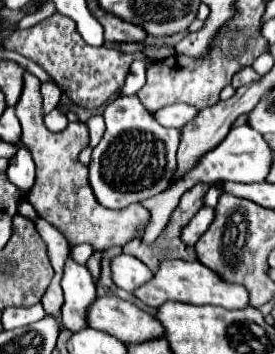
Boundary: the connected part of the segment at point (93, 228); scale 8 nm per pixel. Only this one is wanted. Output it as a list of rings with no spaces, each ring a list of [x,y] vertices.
[[[30,72],[24,76],[24,90],[16,104],[16,116],[22,124],[22,144],[30,148],[36,162],[36,182],[28,194],[28,202],[38,210],[38,214],[58,228],[74,246],[88,242],[94,250],[106,250],[110,246],[124,246],[138,238],[150,212],[142,204],[132,204],[126,210],[108,210],[100,206],[90,190],[88,168],[78,162],[80,150],[88,146],[88,126],[82,122],[70,122],[64,132],[50,132],[44,126],[40,80]]]

